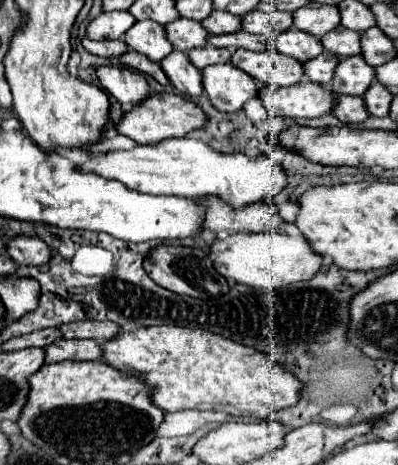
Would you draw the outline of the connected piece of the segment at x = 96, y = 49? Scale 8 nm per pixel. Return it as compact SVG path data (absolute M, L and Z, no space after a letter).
M84 37L82 45L86 47L86 51L90 51L94 55L102 55L102 57L120 57L120 55L124 55L128 51L124 39L116 39L116 41L90 41L88 37Z

